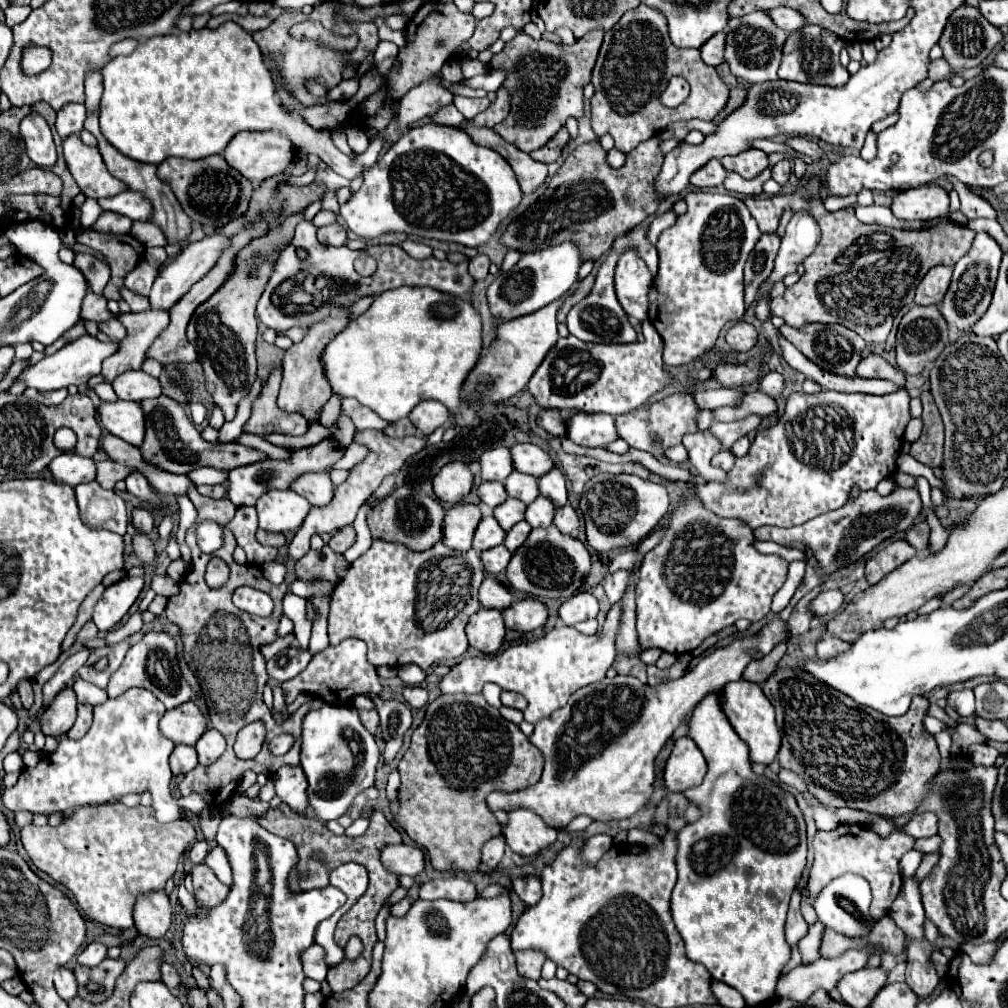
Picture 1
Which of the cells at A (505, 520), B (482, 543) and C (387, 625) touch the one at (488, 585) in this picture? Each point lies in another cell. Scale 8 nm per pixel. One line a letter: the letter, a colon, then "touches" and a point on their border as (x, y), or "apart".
A: apart
B: apart
C: touches (477, 591)

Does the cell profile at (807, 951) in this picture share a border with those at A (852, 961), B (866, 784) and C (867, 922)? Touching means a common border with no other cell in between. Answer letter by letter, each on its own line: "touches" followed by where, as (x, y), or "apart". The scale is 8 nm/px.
A: touches (810, 963)
B: apart
C: touches (822, 923)

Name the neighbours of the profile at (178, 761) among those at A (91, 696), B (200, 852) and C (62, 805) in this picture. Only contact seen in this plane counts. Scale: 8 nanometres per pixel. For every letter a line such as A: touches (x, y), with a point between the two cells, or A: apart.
A: apart
B: apart
C: touches (169, 764)

